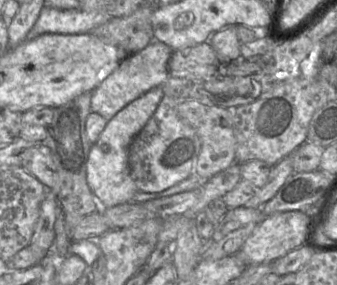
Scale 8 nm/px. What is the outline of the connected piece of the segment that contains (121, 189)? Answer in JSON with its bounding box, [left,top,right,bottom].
[87,87,163,208]

